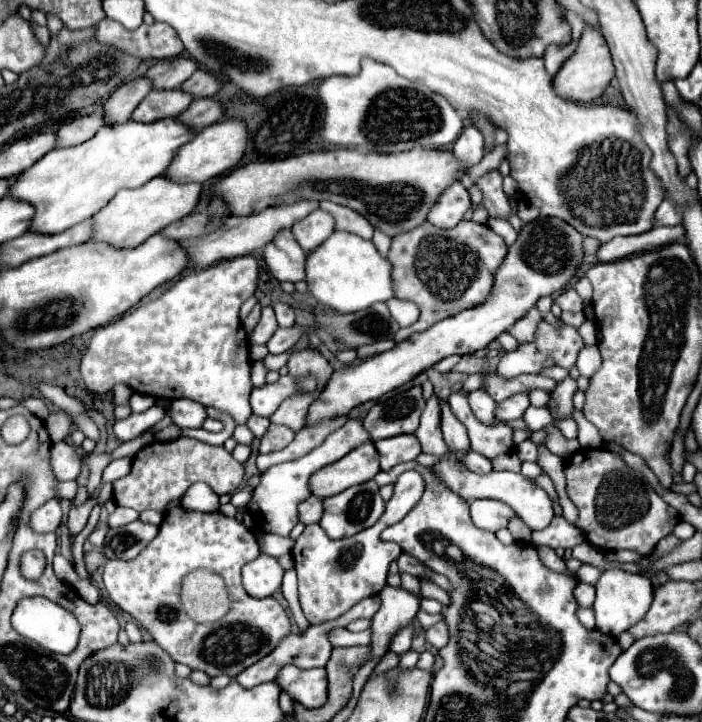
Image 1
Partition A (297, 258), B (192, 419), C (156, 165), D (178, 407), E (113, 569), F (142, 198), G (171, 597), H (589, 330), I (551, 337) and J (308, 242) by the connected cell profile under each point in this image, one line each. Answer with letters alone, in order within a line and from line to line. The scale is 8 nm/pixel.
A
B D
C
E G
F
H
I
J

